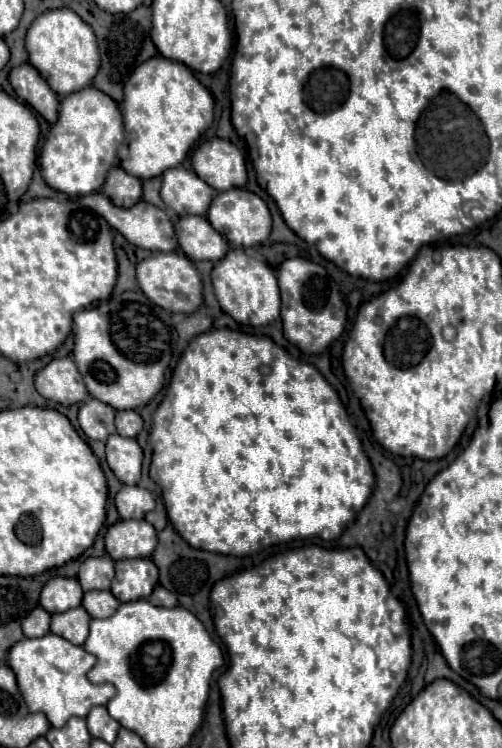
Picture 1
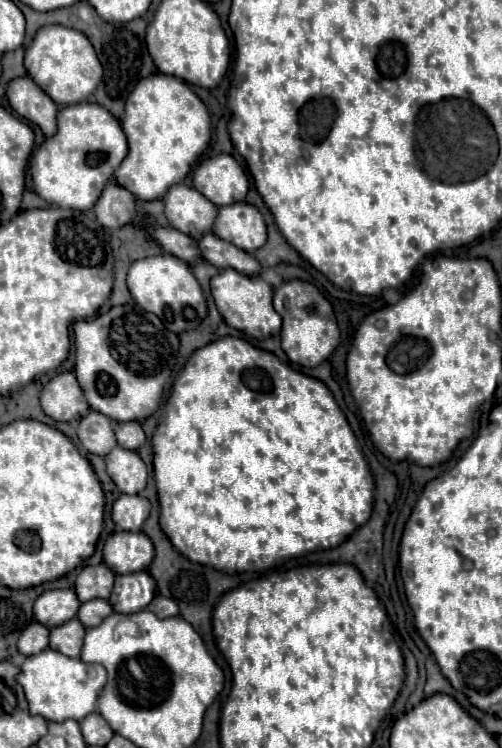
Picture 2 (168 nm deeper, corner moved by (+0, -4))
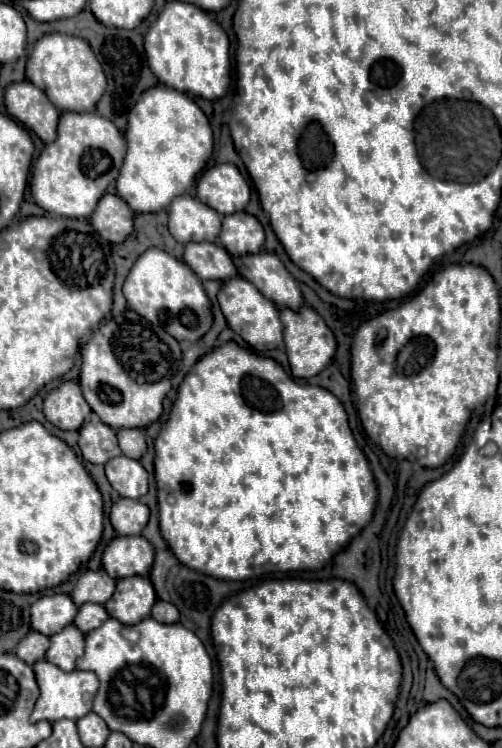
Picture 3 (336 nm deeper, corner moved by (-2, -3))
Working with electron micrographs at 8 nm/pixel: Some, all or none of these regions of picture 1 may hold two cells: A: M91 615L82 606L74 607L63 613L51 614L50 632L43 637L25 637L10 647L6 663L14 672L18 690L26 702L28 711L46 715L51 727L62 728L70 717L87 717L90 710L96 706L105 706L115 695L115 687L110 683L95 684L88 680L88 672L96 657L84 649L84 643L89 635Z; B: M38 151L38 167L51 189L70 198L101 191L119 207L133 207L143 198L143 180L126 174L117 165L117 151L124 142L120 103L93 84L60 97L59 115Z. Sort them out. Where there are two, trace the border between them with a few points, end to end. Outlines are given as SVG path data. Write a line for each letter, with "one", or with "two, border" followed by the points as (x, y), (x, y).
A: two, border (50, 632), (59, 634), (67, 640), (82, 646)
B: two, border (116, 165), (113, 165), (108, 170), (101, 190)

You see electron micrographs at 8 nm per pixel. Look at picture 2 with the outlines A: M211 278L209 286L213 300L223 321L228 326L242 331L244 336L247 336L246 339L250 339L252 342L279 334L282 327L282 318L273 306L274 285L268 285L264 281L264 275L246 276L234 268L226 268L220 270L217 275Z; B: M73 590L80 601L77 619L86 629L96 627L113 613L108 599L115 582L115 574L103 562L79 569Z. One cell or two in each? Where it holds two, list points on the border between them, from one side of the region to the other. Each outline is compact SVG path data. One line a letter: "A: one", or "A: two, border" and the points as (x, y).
A: one
B: two, border (107, 600), (104, 598), (91, 598), (80, 603)

